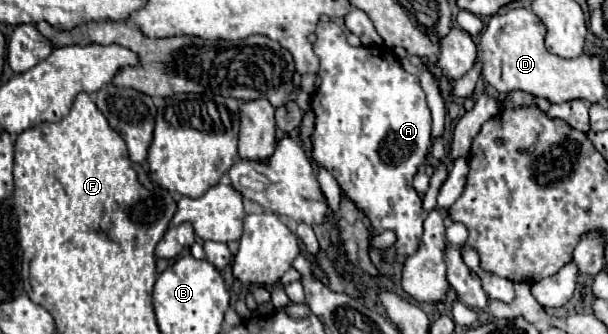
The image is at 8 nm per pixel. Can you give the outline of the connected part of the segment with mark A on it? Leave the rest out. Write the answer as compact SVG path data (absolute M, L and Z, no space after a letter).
M333 21L319 23L315 35L317 41L313 49L321 61L321 87L311 99L311 109L317 115L315 133L311 137L313 159L337 179L339 187L365 211L375 229L391 229L397 233L397 243L389 247L385 261L393 261L397 255L411 255L421 245L425 221L421 199L413 189L413 175L431 149L431 111L419 79L407 73L387 47L351 47L343 29Z

